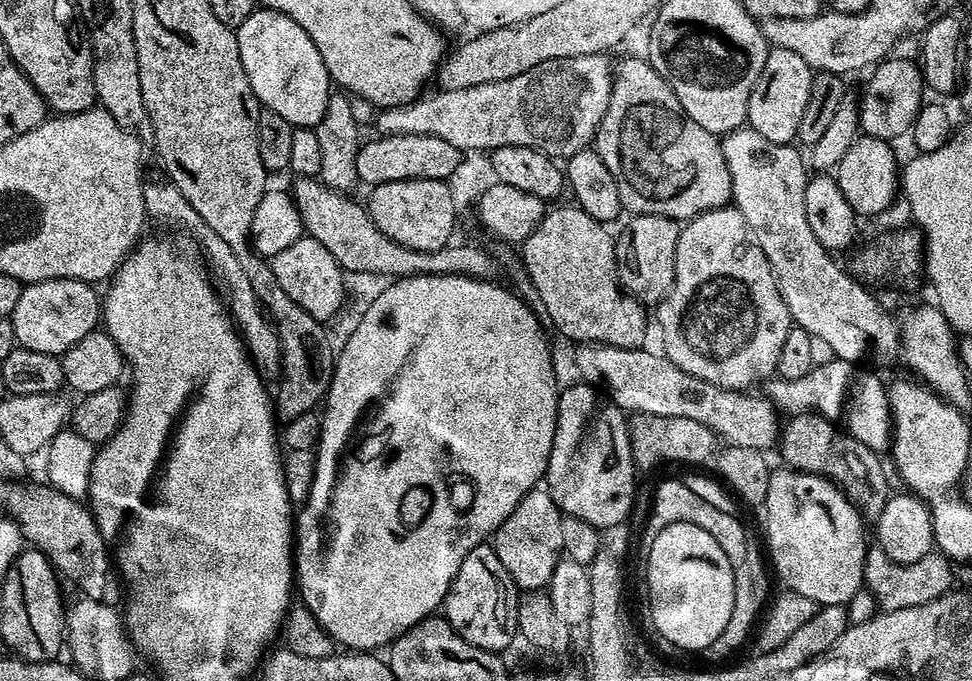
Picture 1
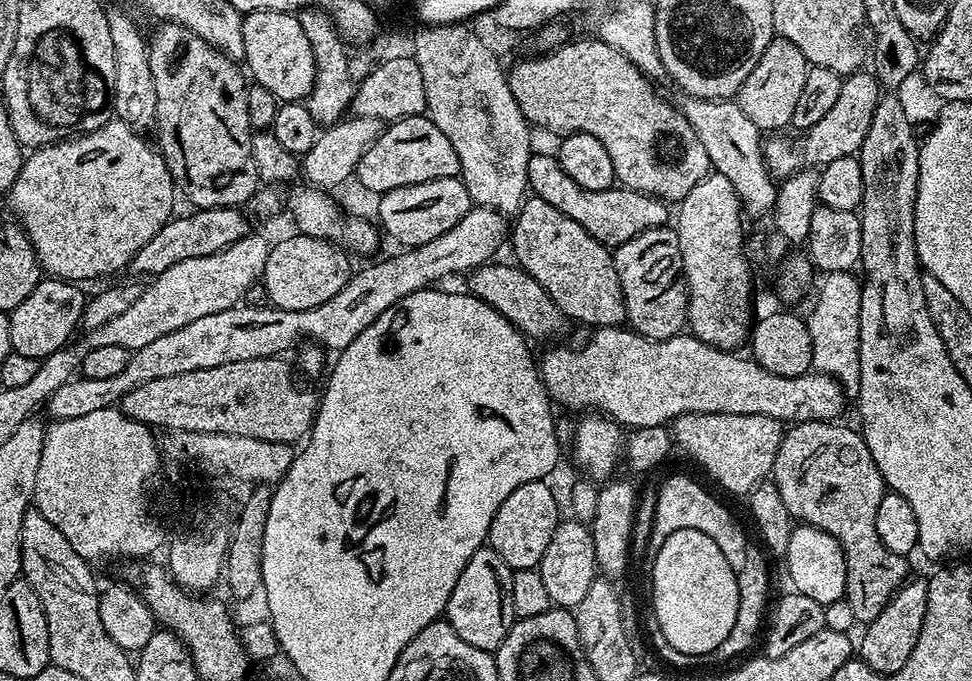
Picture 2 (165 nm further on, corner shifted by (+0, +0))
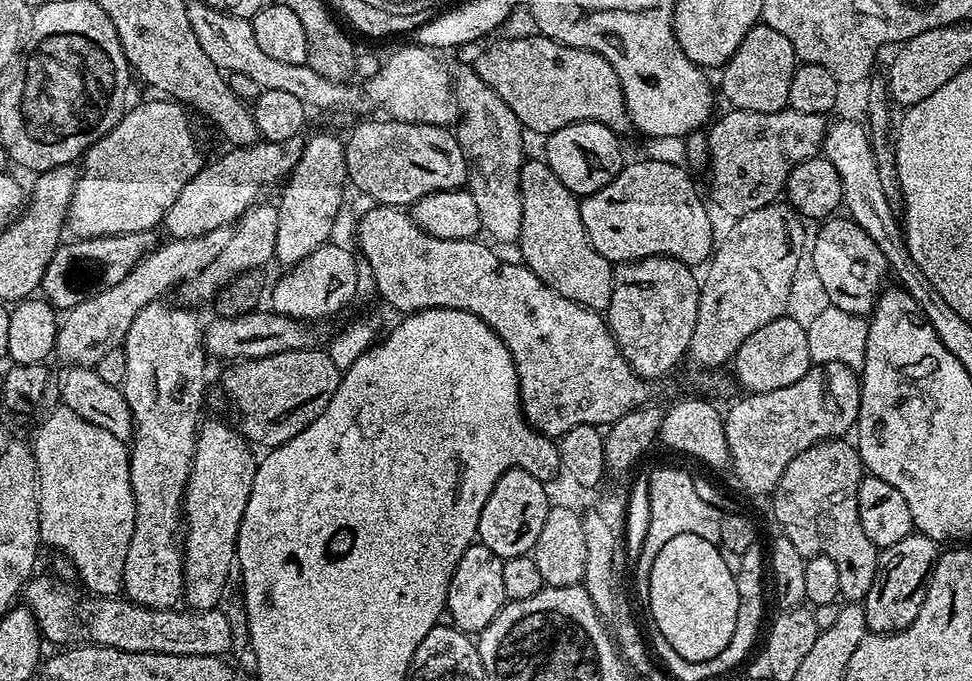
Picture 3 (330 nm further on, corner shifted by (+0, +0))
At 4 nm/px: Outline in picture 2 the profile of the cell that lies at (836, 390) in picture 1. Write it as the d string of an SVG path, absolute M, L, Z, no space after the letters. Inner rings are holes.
M627 327L598 328L581 348L552 348L538 360L540 377L553 405L573 408L576 414L591 410L615 420L628 430L668 426L682 414L762 414L781 422L832 422L845 411L846 397L839 381L827 374L810 371L786 378L770 374L747 355L715 348L691 334L671 336L665 340L648 340Z

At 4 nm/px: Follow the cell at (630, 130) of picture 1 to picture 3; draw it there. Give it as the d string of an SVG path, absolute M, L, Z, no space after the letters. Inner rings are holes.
M531 35L504 40L501 44L486 49L474 61L475 70L482 78L482 82L486 82L489 88L498 94L498 98L502 98L502 102L506 102L510 110L514 110L521 125L529 133L537 132L540 138L547 138L553 132L562 130L562 126L583 120L597 120L610 126L617 134L623 133L623 128L629 127L630 117L624 101L624 91L614 66L610 66L610 62L606 62L606 58L602 58L596 52L575 48L552 40L548 36Z

